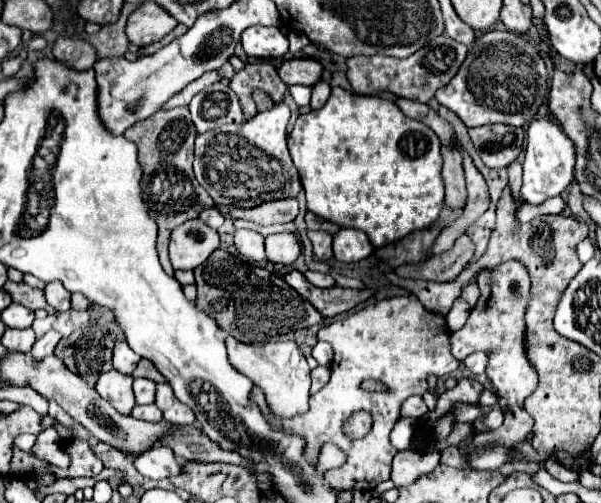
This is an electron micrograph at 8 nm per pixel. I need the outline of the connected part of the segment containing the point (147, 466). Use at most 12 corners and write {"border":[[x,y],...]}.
{"border":[[160,444],[134,464],[142,476],[164,480],[184,474],[184,460]]}

